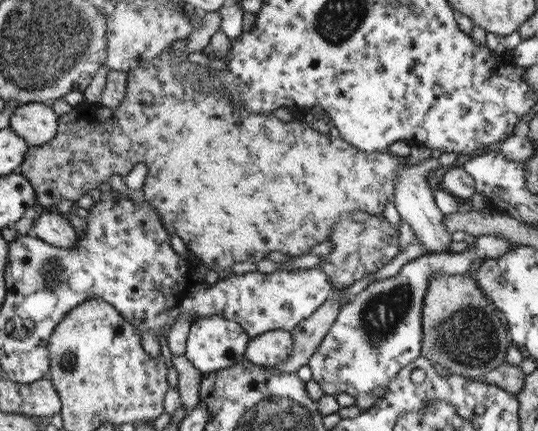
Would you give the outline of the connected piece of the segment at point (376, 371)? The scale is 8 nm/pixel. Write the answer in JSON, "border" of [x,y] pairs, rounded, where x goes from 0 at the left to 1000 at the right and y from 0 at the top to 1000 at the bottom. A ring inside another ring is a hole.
{"border":[[[898,545],[877,557],[877,571],[862,585],[792,587],[758,606],[734,640],[691,652],[656,698],[649,698],[632,717],[615,763],[593,798],[589,814],[576,828],[572,847],[580,861],[580,879],[593,889],[604,914],[619,919],[647,912],[656,921],[667,921],[701,898],[716,903],[755,847],[783,826],[784,712],[799,647],[812,636],[861,636],[883,606],[894,608],[907,596],[924,601],[939,592],[952,568],[955,564],[939,552]]]}

